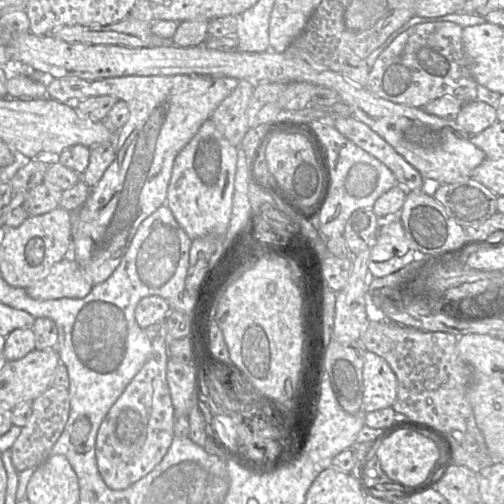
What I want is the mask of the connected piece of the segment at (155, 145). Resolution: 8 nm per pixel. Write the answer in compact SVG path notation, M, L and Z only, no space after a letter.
M133 75L97 80L63 77L43 81L47 96L59 102L75 103L89 97L111 95L125 101L129 107L128 121L114 136L115 160L106 169L100 181L91 188L83 206L78 211L69 211L72 213L70 256L92 280L93 285L106 281L112 275L128 250L139 225L160 206L166 204L176 156L195 136L201 125L211 117L219 104L230 95L234 81L240 80L199 75Z

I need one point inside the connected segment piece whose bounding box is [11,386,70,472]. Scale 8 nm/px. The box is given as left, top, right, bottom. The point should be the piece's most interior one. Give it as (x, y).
(50, 411)

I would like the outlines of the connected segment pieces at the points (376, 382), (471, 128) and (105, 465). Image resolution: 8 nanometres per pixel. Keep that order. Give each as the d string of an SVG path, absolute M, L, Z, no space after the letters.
M371 351L365 352L362 413L392 407L397 396L397 377L388 362Z
M479 100L465 103L455 122L465 134L477 135L497 122L496 109Z
M167 320L160 322L160 329L152 341L149 358L127 385L103 419L96 439L96 458L99 472L106 485L113 490L124 490L150 473L167 453L174 437L175 408L167 382L169 346L166 343Z

